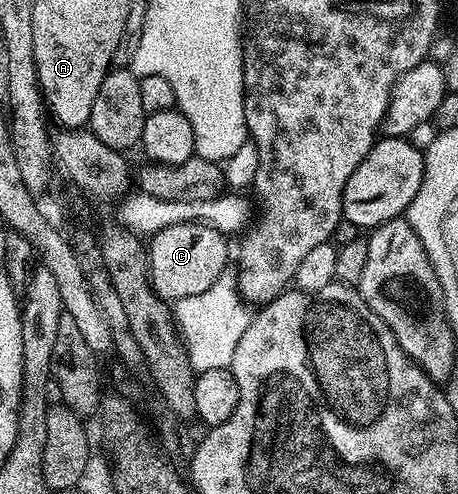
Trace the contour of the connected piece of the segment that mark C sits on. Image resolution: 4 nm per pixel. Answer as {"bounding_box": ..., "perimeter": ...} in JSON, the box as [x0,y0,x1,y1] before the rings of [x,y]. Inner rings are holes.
{"bounding_box":[148,224,232,303],"perimeter":[[[177,224],[164,227],[164,231],[153,234],[148,241],[148,274],[150,287],[155,296],[164,302],[173,303],[188,299],[188,295],[200,295],[220,279],[232,257],[232,249],[226,246],[227,238],[220,232],[200,225]]]}

